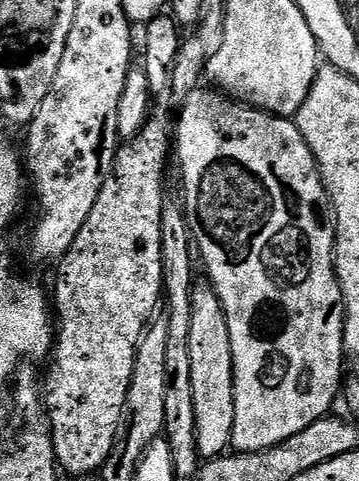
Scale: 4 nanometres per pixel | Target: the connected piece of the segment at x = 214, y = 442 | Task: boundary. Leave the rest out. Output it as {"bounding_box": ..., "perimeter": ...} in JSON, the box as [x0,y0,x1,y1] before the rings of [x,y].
{"bounding_box":[190,286,234,461],"perimeter":[[[210,286],[193,287],[190,322],[190,365],[193,382],[194,415],[197,418],[197,448],[205,461],[215,460],[229,451],[234,430],[234,386],[230,330],[216,291]]]}

